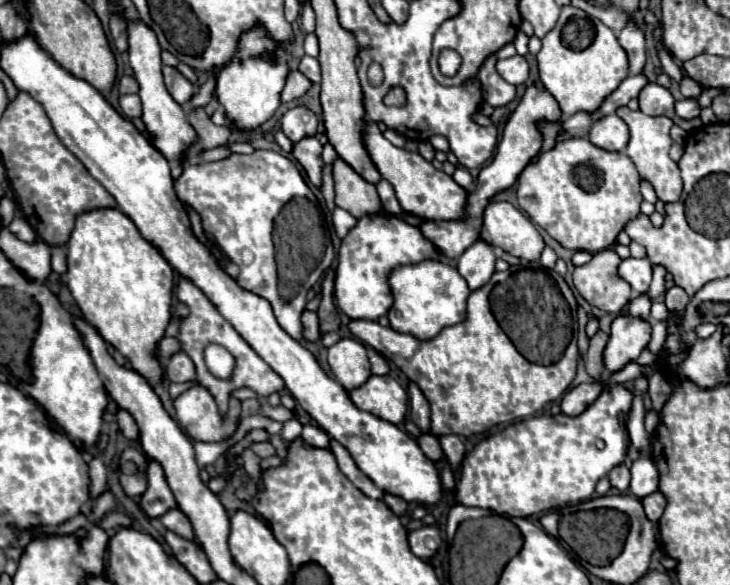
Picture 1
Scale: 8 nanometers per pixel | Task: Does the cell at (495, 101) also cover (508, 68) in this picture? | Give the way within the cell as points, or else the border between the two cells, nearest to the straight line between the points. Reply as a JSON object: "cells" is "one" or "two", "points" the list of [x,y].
{"cells":"two","points":[[497,60],[496,69],[498,70],[498,73],[506,81],[508,81],[508,83],[511,83],[512,85],[516,86]]}

